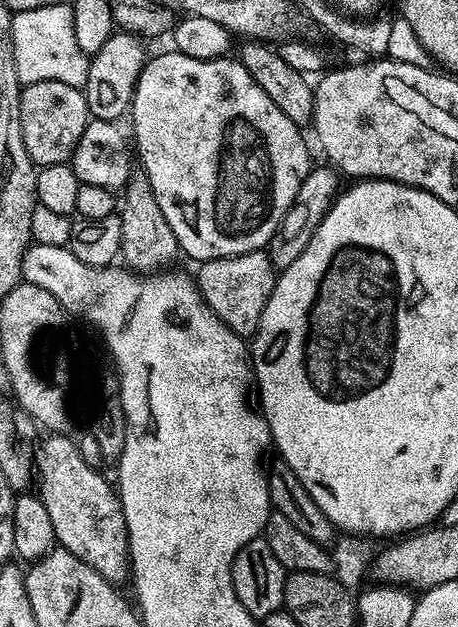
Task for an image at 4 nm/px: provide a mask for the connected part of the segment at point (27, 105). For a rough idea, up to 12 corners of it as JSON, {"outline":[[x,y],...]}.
{"outline":[[24,85],[21,139],[37,166],[70,162],[89,114],[82,89]]}

